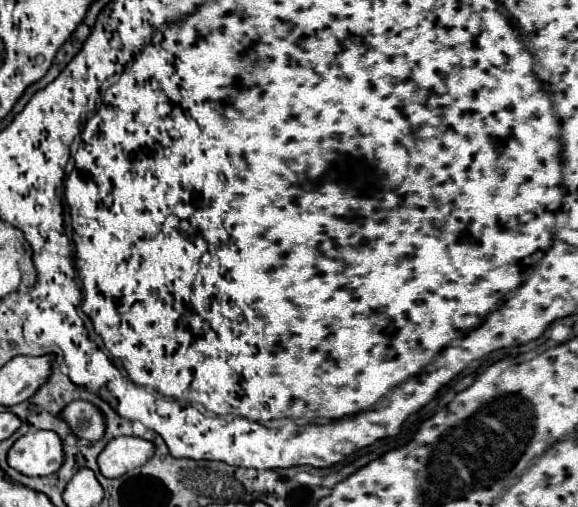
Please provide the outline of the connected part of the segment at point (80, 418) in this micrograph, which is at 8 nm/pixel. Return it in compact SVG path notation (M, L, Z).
M81 399L65 407L63 419L67 419L69 427L75 431L79 439L87 439L91 443L103 439L107 429L105 415L93 403L81 401Z

